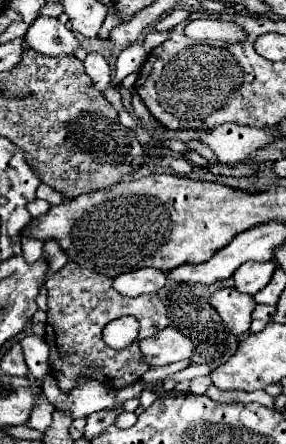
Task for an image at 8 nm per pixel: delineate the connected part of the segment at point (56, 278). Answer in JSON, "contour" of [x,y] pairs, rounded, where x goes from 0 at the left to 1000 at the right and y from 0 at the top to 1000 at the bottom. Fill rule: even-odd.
{"contour":[[[252,588],[168,624],[161,651],[168,651],[168,723],[154,764],[175,777],[175,822],[210,858],[210,876],[245,881],[252,858],[280,845],[329,849],[406,881],[497,854],[497,845],[517,836],[517,822],[483,773],[490,764],[531,759],[559,741],[587,736],[580,691],[552,673],[552,664],[434,669],[406,660],[406,651],[392,651],[385,624],[350,624],[350,615],[280,606],[280,597]],[[427,709],[469,709],[490,727],[490,750],[469,773],[476,782],[406,791],[364,777],[357,736]]]}

